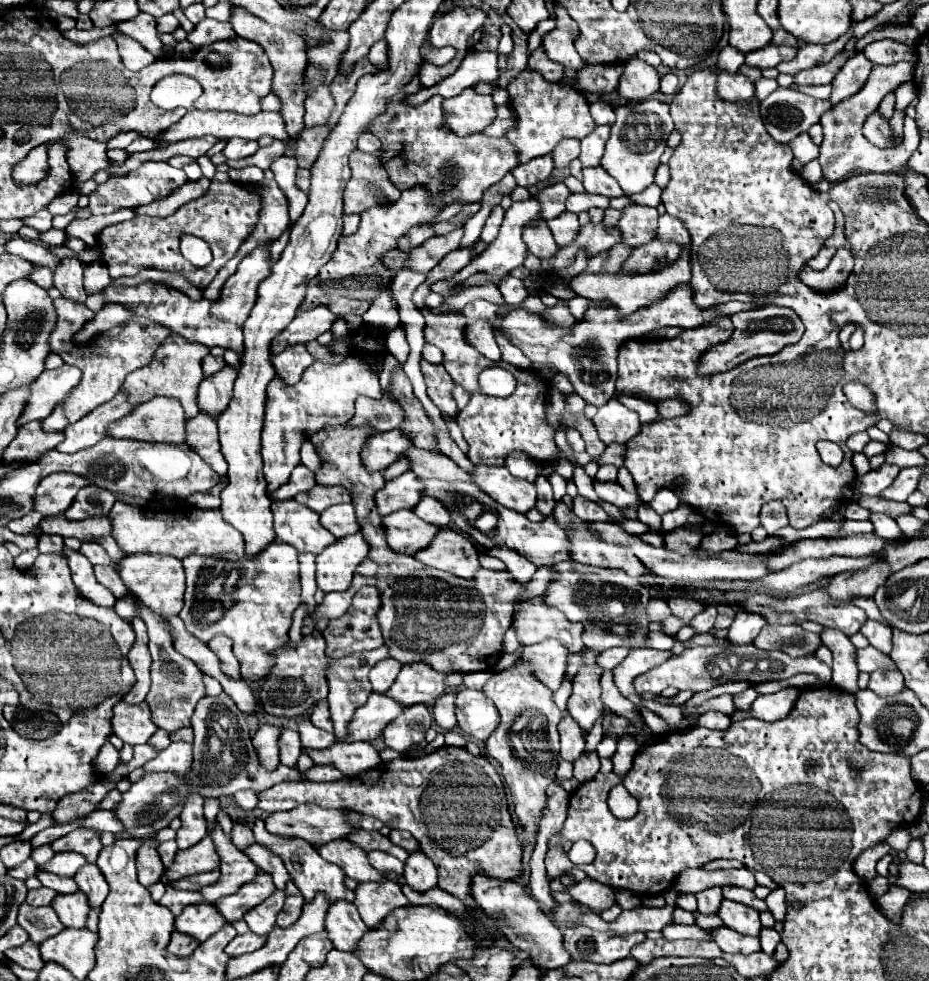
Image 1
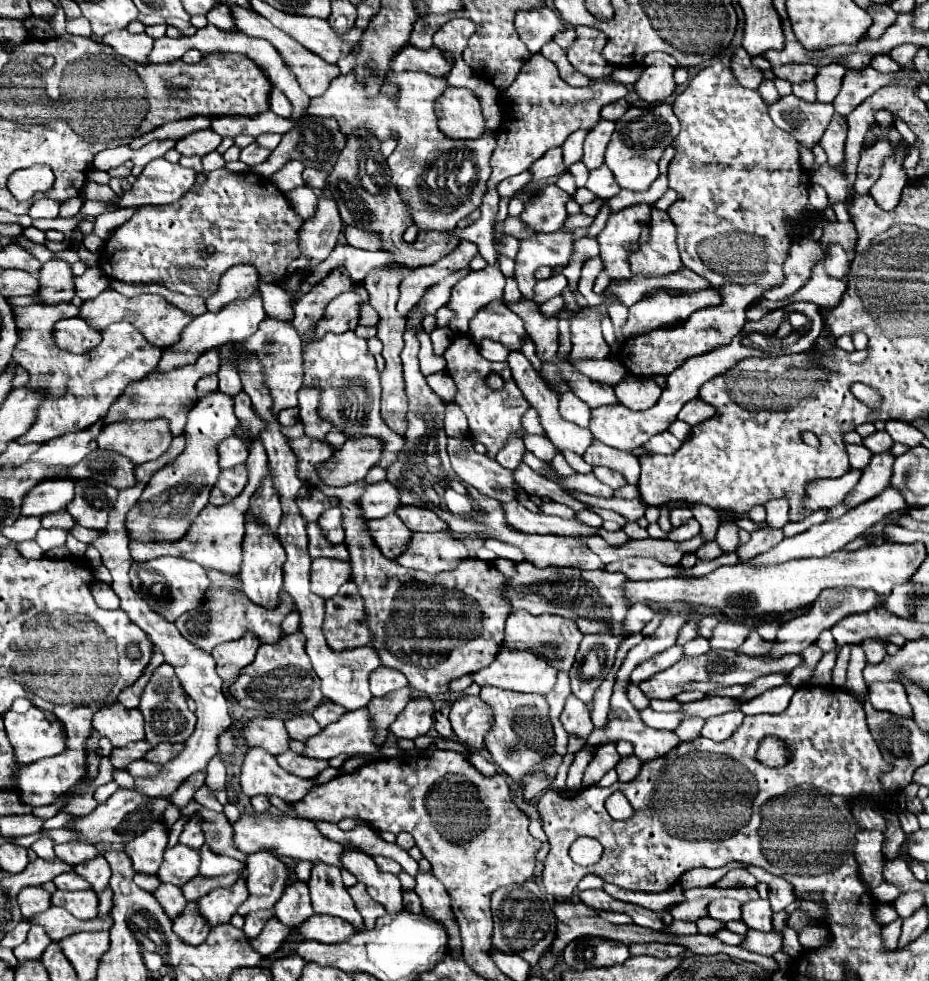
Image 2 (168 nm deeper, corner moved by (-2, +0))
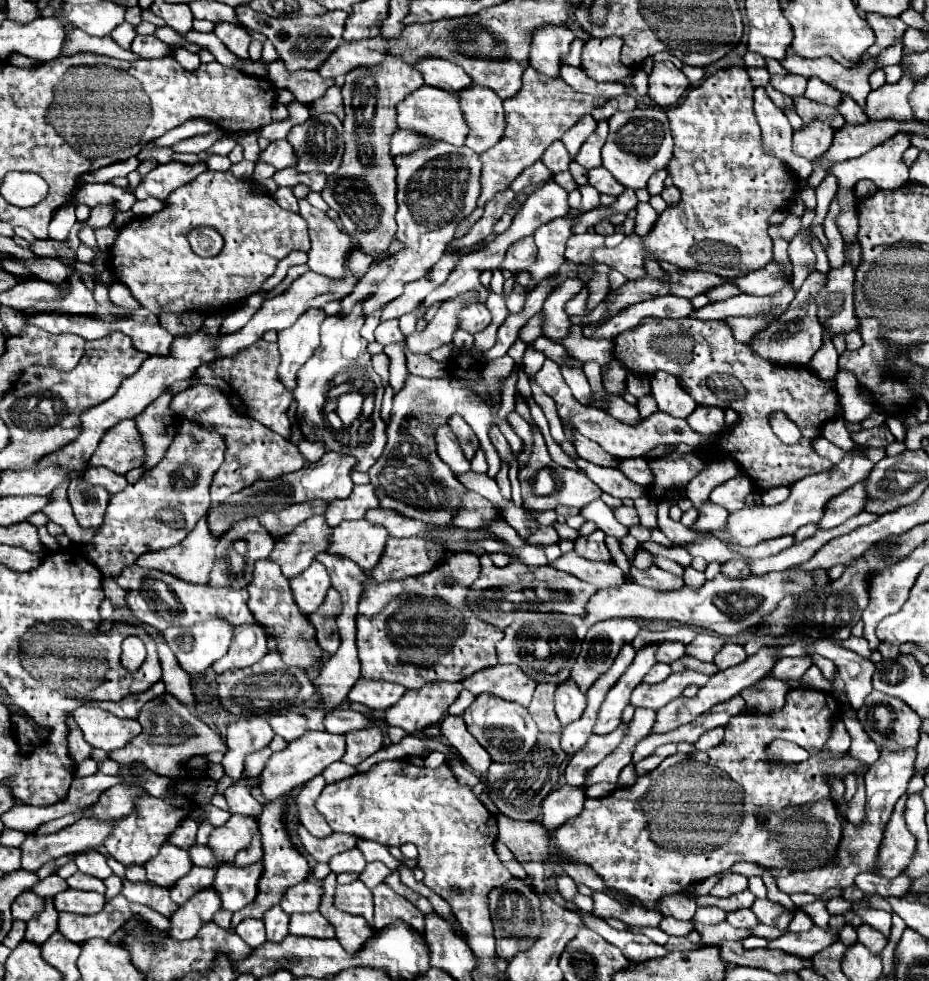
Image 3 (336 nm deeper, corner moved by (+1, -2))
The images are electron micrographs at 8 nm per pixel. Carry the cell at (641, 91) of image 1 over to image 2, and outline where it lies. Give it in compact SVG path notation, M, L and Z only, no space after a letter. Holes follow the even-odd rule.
M668 63L644 67L642 73L640 73L640 79L634 83L636 95L640 99L648 101L648 103L664 101L676 89L674 79L672 79L672 73L674 73L674 67L668 65Z

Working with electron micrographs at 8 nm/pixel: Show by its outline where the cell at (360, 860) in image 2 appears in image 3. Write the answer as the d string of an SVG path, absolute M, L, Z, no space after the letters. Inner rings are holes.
M381 883L379 887L373 889L373 897L375 897L373 925L377 931L381 931L383 927L387 927L391 923L405 921L415 931L425 933L423 913L415 905L411 905L407 899L403 899L401 895L395 895L395 891L391 891L385 883Z

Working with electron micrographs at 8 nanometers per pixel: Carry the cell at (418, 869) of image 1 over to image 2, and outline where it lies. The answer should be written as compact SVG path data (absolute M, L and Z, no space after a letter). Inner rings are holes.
M420 871L416 875L416 895L422 901L422 909L426 915L432 915L434 919L438 919L450 935L450 949L452 955L460 955L460 933L458 933L458 925L454 921L454 915L450 913L450 897L446 897L446 889L442 887L442 883L434 877L432 871Z

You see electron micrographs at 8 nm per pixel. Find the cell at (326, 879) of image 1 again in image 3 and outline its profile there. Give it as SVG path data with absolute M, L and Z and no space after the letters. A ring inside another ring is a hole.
M331 873L323 879L323 887L325 887L325 895L323 895L323 903L321 903L319 911L335 927L335 939L343 945L343 949L351 951L351 955L355 955L357 951L363 949L365 941L375 931L369 927L369 923L363 917L347 915L333 905L333 893L337 887L335 873Z

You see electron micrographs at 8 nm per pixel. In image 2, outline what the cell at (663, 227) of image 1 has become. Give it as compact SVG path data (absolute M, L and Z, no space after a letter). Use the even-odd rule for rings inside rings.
M654 207L650 221L650 239L640 243L640 249L630 255L632 273L664 275L682 267L676 247L676 227L666 211Z

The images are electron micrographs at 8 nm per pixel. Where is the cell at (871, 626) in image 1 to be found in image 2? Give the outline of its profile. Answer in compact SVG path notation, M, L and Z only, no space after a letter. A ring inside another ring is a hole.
M868 639L868 641L864 641L862 647L864 647L868 663L880 663L880 661L884 661L884 657L888 655L886 653L886 645L888 645L886 639Z

